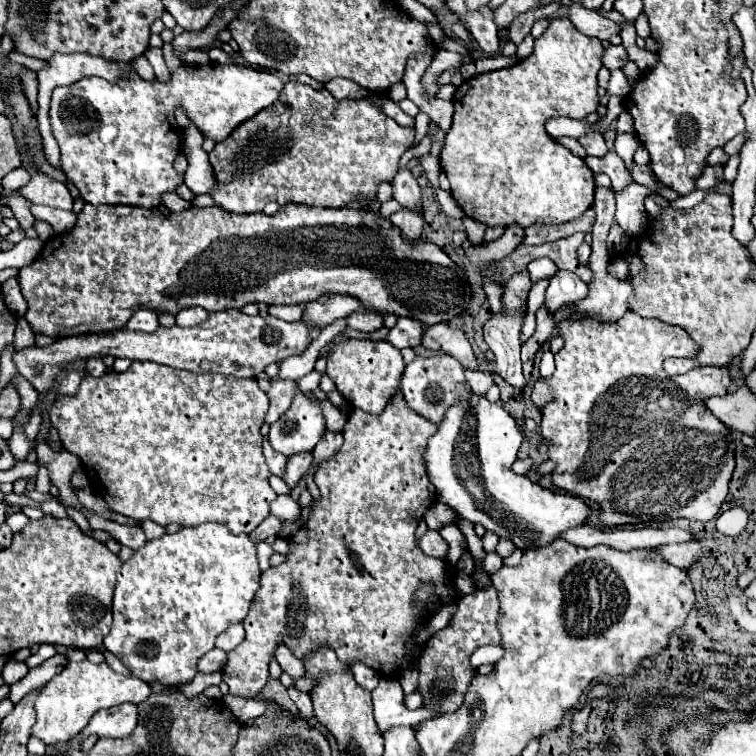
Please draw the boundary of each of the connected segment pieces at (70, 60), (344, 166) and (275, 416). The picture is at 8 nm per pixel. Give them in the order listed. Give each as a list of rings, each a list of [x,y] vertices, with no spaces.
[[[55,54],[55,58],[47,60],[47,66],[41,68],[37,72],[37,80],[39,80],[39,94],[37,94],[37,104],[39,104],[39,110],[37,110],[37,120],[39,120],[39,130],[41,130],[41,138],[43,138],[43,144],[45,144],[45,154],[47,154],[47,160],[61,168],[59,164],[59,146],[57,146],[57,140],[53,138],[51,134],[51,126],[49,126],[49,100],[51,100],[51,92],[53,88],[57,86],[71,86],[75,82],[79,82],[81,78],[87,78],[87,76],[99,76],[99,78],[105,78],[109,82],[117,82],[119,78],[123,78],[123,70],[119,68],[117,62],[109,62],[105,58],[97,58],[97,56],[91,56],[91,54]]]
[[[289,80],[273,106],[245,120],[229,138],[215,144],[209,154],[209,162],[215,170],[217,188],[209,194],[215,202],[235,214],[263,212],[267,202],[277,202],[279,206],[297,202],[319,208],[343,208],[357,196],[373,202],[377,186],[395,178],[399,158],[411,146],[413,136],[415,130],[403,128],[385,116],[385,112],[371,98],[335,100],[325,88],[313,90],[307,84]]]
[[[271,380],[271,390],[269,390],[269,400],[271,400],[271,408],[265,416],[267,424],[277,422],[283,412],[289,410],[293,396],[299,392],[297,384],[293,380]]]

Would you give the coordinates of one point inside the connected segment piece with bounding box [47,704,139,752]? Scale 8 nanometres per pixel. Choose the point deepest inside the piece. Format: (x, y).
(118, 722)

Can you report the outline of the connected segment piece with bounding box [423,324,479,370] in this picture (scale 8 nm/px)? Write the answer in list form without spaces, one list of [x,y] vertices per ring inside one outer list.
[[[433,324],[427,326],[423,332],[423,346],[435,352],[445,352],[461,362],[467,370],[479,370],[477,356],[465,336],[459,328],[451,328],[449,324]]]

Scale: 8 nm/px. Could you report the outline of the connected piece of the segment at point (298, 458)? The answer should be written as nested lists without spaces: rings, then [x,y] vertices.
[[[307,452],[307,454],[293,454],[287,462],[287,472],[285,472],[285,482],[295,488],[295,484],[299,482],[299,478],[307,472],[307,468],[311,466],[313,462],[313,454]]]

